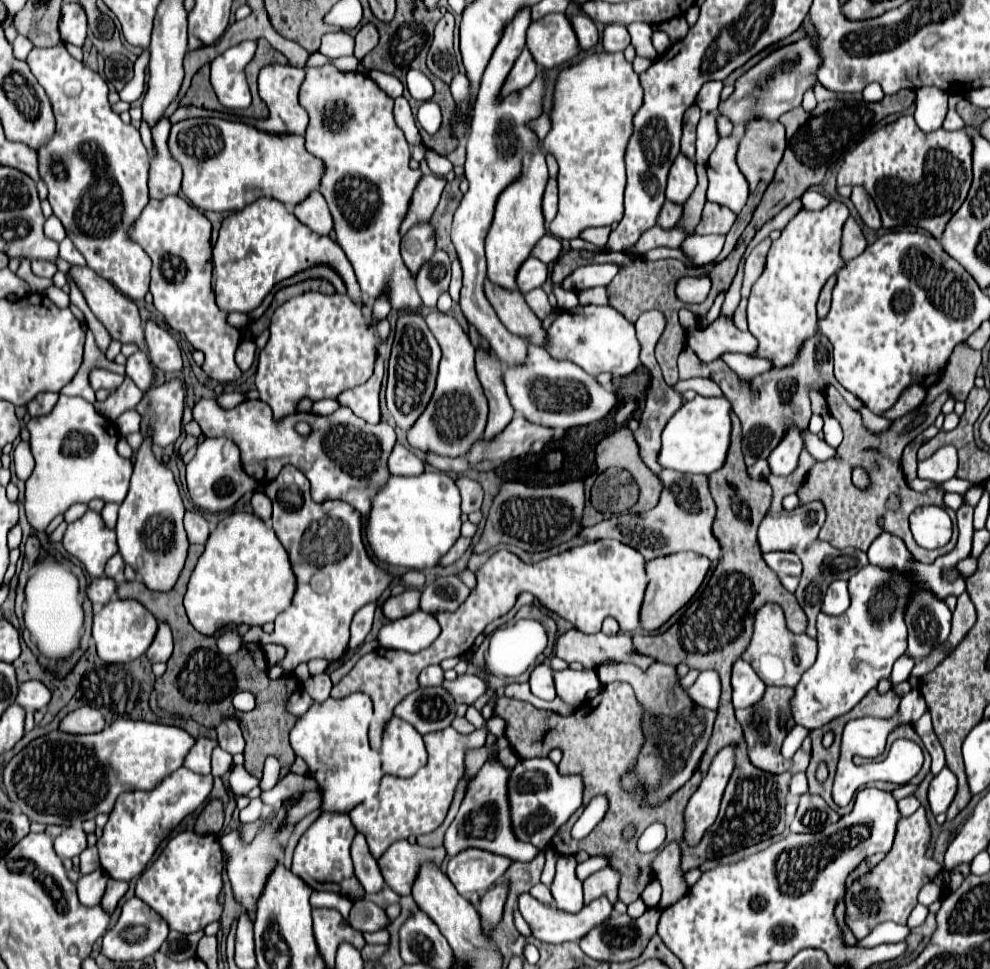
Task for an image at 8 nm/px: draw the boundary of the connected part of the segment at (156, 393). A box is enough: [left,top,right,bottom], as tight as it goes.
[135,379,185,447]

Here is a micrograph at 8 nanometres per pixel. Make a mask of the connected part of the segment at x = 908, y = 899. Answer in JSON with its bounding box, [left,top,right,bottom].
[843,807,943,941]

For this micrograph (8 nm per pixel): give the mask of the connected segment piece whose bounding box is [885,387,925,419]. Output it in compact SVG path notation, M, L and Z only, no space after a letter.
M913 387L911 391L903 393L903 399L899 399L899 403L895 403L895 409L887 411L885 417L889 417L889 419L903 417L903 415L911 413L913 409L919 409L923 399L925 399L925 389L923 387Z

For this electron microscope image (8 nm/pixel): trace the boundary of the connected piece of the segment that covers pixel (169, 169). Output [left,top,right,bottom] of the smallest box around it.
[149,117,181,199]

